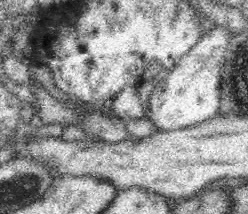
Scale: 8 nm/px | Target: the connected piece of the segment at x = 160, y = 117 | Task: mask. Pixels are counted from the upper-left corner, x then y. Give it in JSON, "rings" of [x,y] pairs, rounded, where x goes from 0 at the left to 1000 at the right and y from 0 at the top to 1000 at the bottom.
{"rings":[[[863,117],[734,262],[653,374],[625,374],[589,495],[593,547],[641,612],[694,612],[835,570],[883,537],[887,383],[927,182],[919,140]]]}

